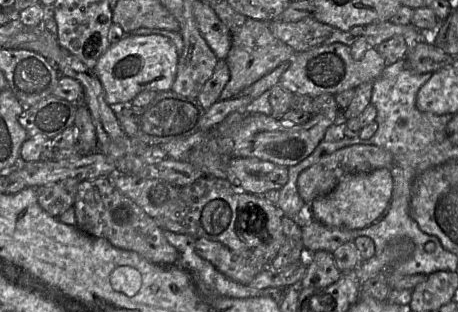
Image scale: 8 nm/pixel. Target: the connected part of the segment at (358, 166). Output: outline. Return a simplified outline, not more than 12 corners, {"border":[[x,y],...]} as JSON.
{"border":[[374,145],[348,146],[304,170],[298,193],[310,205],[347,175],[381,168],[393,155]]}

